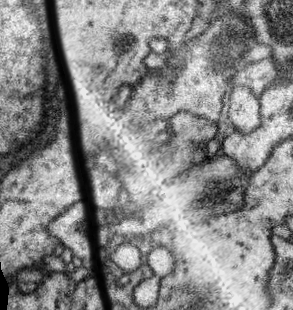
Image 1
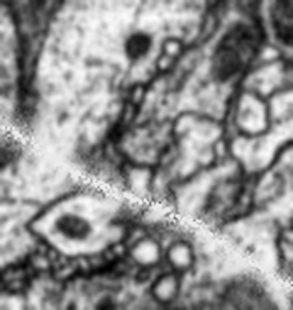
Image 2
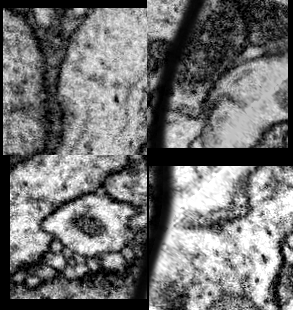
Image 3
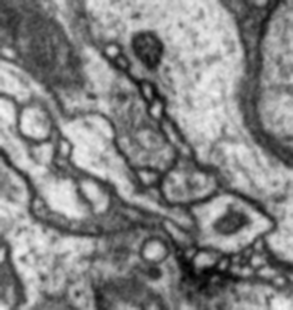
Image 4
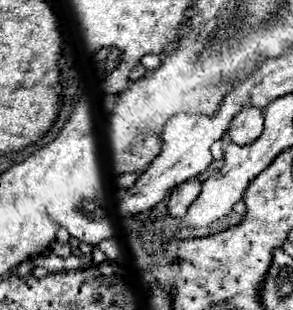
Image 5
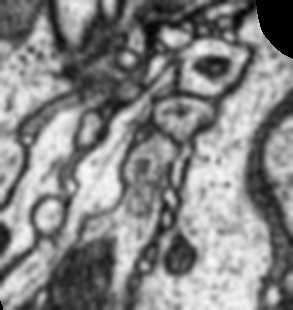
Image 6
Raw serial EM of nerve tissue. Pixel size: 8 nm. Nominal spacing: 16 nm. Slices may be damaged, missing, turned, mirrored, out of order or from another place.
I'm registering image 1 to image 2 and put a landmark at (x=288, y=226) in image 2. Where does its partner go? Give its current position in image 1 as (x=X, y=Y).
(x=282, y=223)

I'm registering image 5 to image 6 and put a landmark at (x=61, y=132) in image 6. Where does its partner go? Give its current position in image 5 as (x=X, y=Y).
(x=208, y=204)

